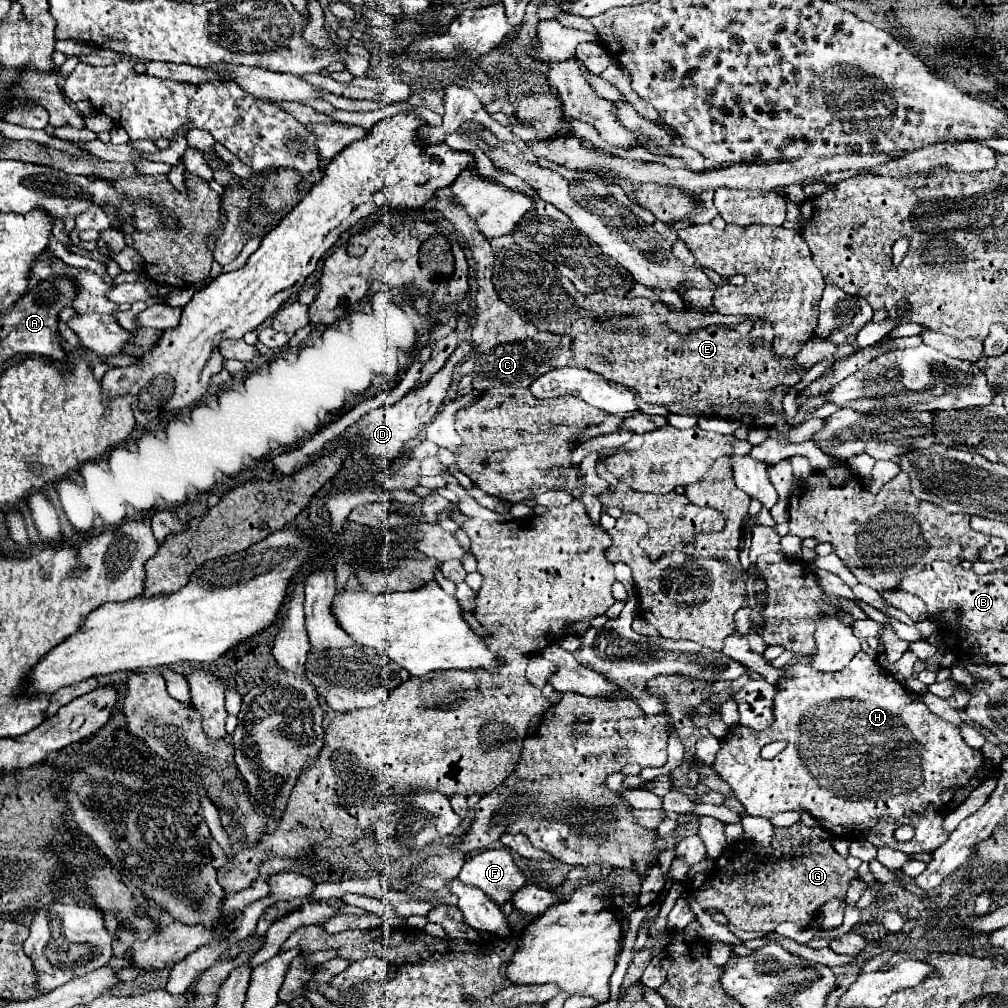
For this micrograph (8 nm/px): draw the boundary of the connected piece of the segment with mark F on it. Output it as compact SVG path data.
M505 848L485 850L469 858L459 872L459 880L467 886L479 888L497 906L509 902L513 892L527 884Z

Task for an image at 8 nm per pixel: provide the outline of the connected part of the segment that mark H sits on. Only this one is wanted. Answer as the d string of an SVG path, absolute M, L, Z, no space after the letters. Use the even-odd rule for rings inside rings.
M859 652L841 672L831 672L831 674L821 674L821 672L815 672L809 664L803 664L803 662L797 662L797 664L789 664L785 666L785 670L789 672L787 678L779 680L779 690L777 690L777 696L775 696L775 722L769 730L763 730L763 732L755 732L755 730L749 730L745 726L733 726L729 730L729 734L721 740L721 750L717 754L717 760L715 760L715 772L731 786L733 794L737 796L737 800L745 806L747 814L751 816L761 816L761 818L771 818L779 812L785 812L785 810L799 810L799 808L805 808L825 830L829 830L833 836L843 836L852 840L866 839L873 846L877 848L883 848L883 846L889 846L893 850L899 850L903 854L919 854L919 852L933 852L937 850L941 844L947 842L949 834L943 830L942 822L944 816L940 814L943 812L949 802L953 800L953 794L967 786L973 778L979 778L979 772L987 772L987 776L981 778L981 782L985 782L985 778L993 778L995 774L999 774L999 768L995 766L989 766L985 754L977 748L971 748L965 744L965 740L961 738L961 732L959 732L959 726L935 716L927 706L925 702L921 700L921 694L915 694L911 690L907 690L905 686L901 686L895 676L887 670L883 670L883 666L871 658L869 654L865 652ZM773 740L787 740L787 748L775 756L773 760L763 760L761 758L761 748L765 744L771 744ZM908 825L915 831L915 835L911 842L897 842L895 840L895 832L900 826Z

